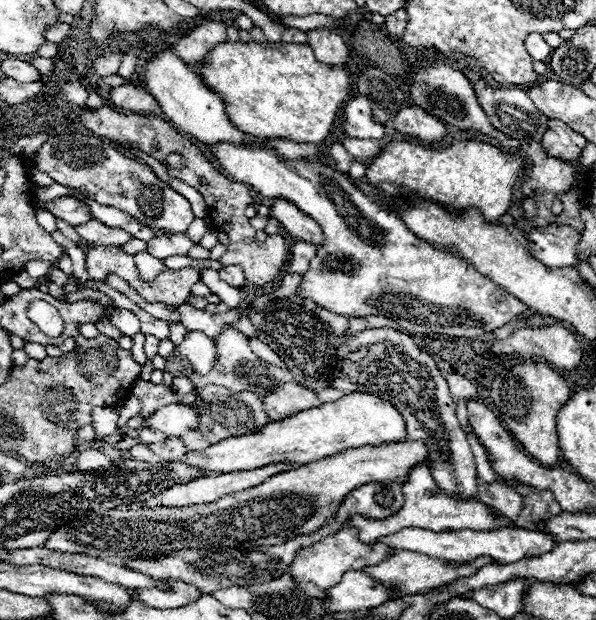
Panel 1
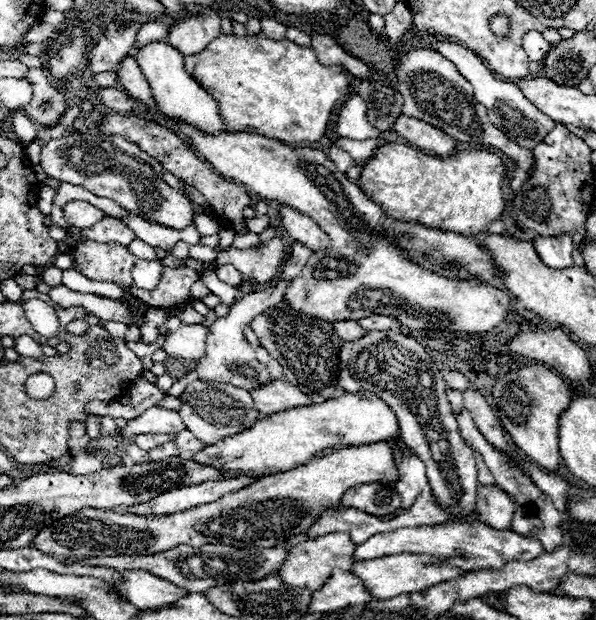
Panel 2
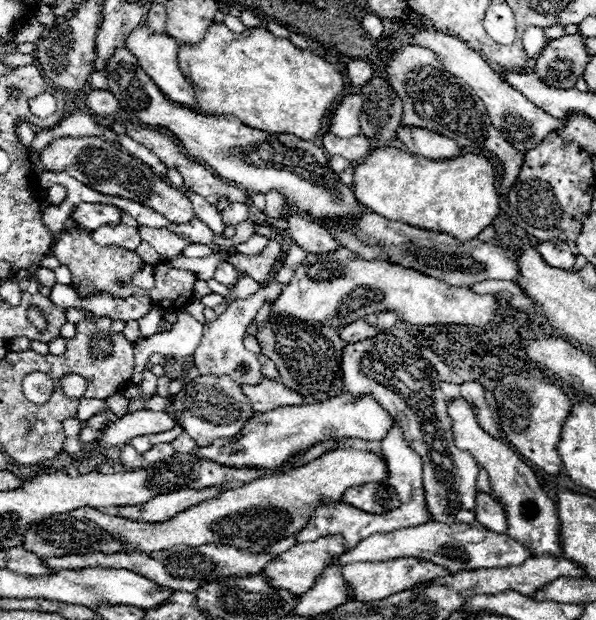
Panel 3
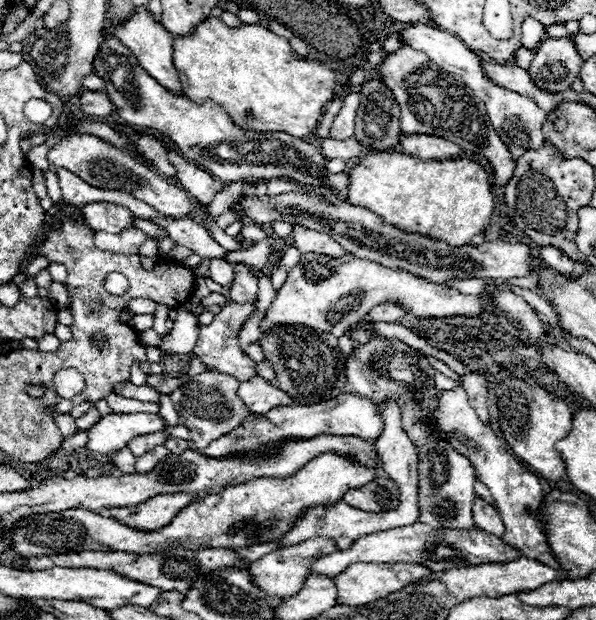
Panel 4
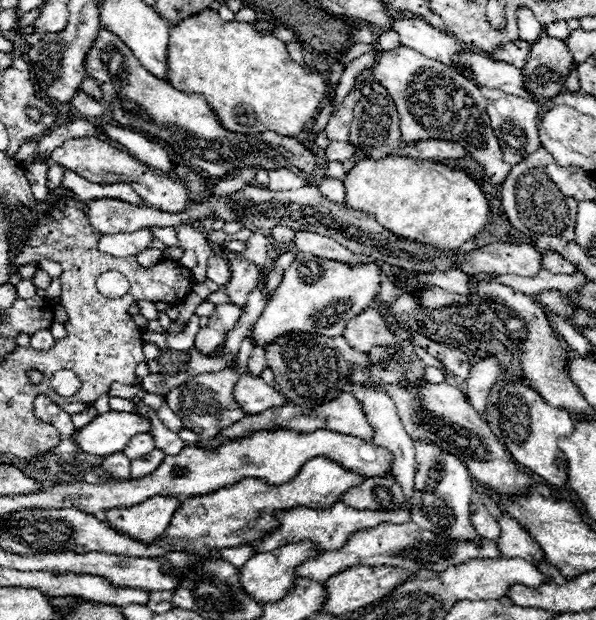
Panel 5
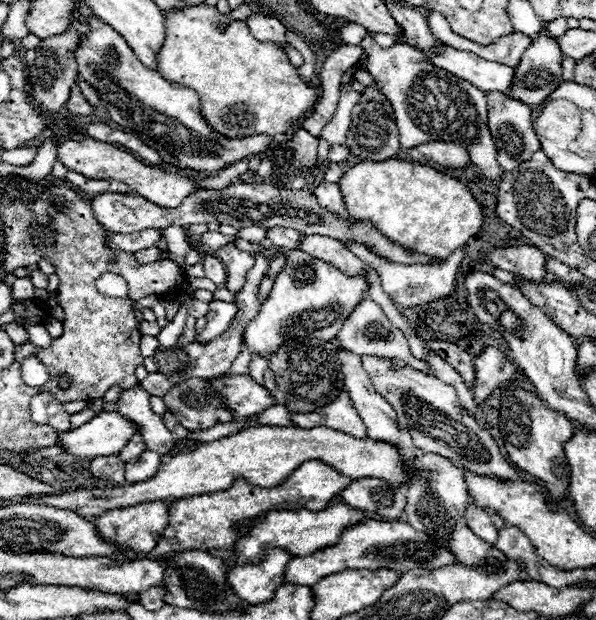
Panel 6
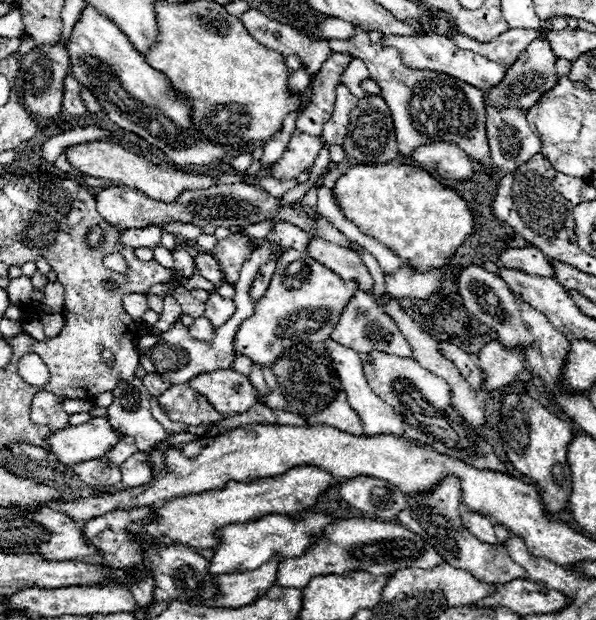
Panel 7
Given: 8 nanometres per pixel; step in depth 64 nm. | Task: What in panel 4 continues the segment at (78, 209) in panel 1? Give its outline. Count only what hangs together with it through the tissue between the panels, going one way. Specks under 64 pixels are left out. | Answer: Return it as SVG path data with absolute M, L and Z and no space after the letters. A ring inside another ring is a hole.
M90 202L82 208L82 216L92 230L104 230L114 234L132 228L134 220L138 220L128 208L112 202Z

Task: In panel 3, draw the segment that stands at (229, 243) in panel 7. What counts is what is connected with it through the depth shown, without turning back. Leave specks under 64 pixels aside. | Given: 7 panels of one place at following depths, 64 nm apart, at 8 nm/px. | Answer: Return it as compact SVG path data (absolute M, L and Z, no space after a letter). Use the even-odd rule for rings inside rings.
M246 274L238 276L238 282L232 288L232 298L240 300L240 298L250 298L252 294L256 294L260 290L260 284L254 282L254 278L246 278Z

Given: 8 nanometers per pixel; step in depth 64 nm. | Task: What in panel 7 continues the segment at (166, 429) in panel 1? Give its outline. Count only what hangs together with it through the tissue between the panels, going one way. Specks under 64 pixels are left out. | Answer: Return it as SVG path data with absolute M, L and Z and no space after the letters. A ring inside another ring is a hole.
M92 418L80 426L54 430L46 438L48 452L62 464L78 464L100 458L120 436L110 428L108 418Z

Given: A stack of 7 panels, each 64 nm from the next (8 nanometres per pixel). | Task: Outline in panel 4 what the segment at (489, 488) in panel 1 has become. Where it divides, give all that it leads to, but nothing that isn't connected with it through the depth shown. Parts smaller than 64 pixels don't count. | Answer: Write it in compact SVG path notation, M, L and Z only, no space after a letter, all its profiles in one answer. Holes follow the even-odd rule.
M482 498L474 500L472 514L474 514L476 528L480 528L482 532L488 532L488 534L494 534L494 536L502 536L504 534L504 524L500 520L498 510L488 506Z

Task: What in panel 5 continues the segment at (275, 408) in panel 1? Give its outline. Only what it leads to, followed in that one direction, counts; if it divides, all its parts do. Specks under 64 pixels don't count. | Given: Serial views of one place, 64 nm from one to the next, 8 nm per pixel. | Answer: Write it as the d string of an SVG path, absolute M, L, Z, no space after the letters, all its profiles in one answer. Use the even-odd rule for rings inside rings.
M242 374L234 388L234 398L238 400L238 406L246 410L246 414L260 414L270 408L284 406L284 396L272 390L262 378Z

